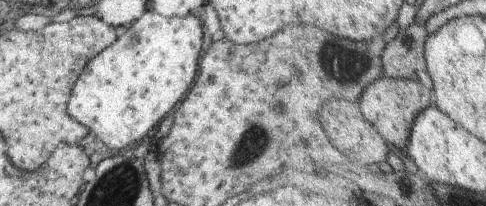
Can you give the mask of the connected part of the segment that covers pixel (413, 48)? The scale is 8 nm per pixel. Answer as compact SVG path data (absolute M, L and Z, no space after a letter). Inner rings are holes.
M425 21L401 27L383 53L384 74L394 79L413 79L417 72L427 70L425 44L429 38Z

